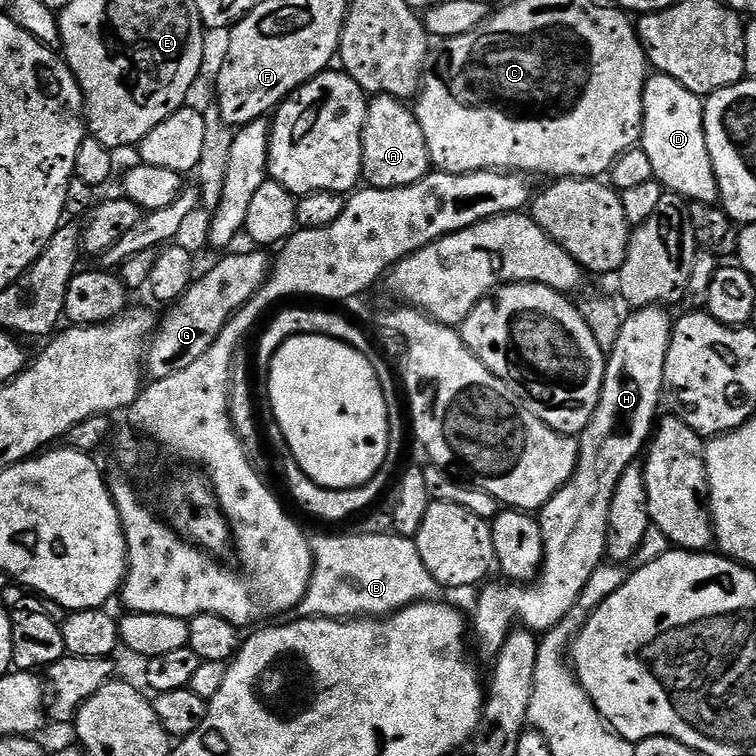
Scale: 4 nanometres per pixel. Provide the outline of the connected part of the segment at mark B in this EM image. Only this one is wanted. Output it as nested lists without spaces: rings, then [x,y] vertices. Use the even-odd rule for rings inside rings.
[[[364,532],[361,534],[361,536],[320,536],[317,538],[317,540],[313,539],[311,541],[312,545],[312,577],[310,578],[310,586],[306,590],[306,594],[302,598],[302,602],[300,603],[300,607],[298,609],[299,615],[304,618],[319,618],[321,620],[351,620],[353,618],[383,618],[386,616],[391,616],[392,613],[400,611],[401,608],[409,608],[412,604],[419,604],[421,602],[432,602],[437,599],[436,596],[438,594],[441,595],[442,589],[440,587],[440,583],[438,583],[435,578],[430,574],[430,570],[426,570],[426,566],[424,563],[422,563],[422,554],[418,554],[418,546],[416,545],[415,539],[409,538],[407,536],[397,536],[395,534],[387,534],[388,536],[383,536],[382,533],[376,532]]]

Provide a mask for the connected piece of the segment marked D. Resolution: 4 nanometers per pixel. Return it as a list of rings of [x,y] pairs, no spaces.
[[[652,74],[644,83],[642,147],[646,158],[650,158],[653,177],[659,180],[667,191],[683,196],[692,204],[716,204],[719,201],[720,191],[714,174],[714,166],[710,162],[710,150],[706,146],[704,133],[704,100],[695,96],[690,90],[686,90],[682,82],[674,82],[674,78],[669,76]]]

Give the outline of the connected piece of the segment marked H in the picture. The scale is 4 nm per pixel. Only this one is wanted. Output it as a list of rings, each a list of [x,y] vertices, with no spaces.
[[[664,306],[638,308],[623,317],[617,342],[614,343],[612,352],[606,356],[600,401],[594,410],[592,421],[578,437],[580,461],[576,463],[576,472],[538,512],[544,539],[544,562],[538,579],[531,586],[512,582],[507,585],[509,588],[499,588],[498,585],[489,583],[479,589],[481,592],[476,600],[476,609],[472,616],[470,612],[470,636],[471,639],[472,636],[476,639],[476,648],[482,655],[488,658],[498,655],[502,650],[502,642],[508,637],[508,633],[513,631],[512,619],[521,620],[524,623],[521,625],[533,634],[543,634],[558,626],[558,622],[562,622],[562,618],[566,618],[566,614],[570,614],[570,610],[578,602],[582,586],[590,582],[590,574],[594,574],[596,567],[605,563],[608,550],[608,515],[618,478],[622,478],[622,474],[641,459],[658,423],[656,411],[660,408],[660,395],[663,397],[666,392],[666,354],[670,350],[674,323],[673,317],[668,317],[668,312],[669,309]]]

